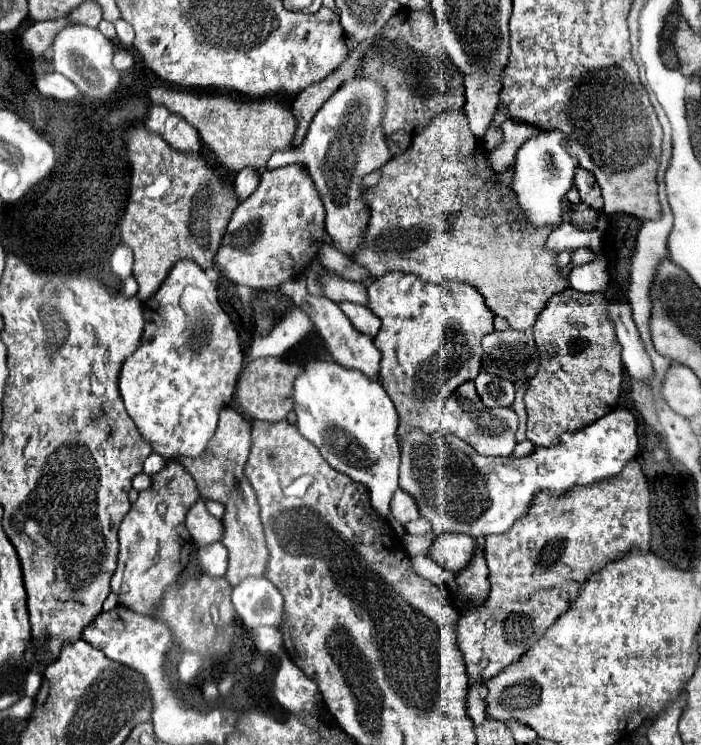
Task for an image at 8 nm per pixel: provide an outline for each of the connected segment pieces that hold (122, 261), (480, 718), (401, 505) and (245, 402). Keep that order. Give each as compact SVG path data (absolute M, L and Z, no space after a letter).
M118 246L110 258L110 266L112 266L112 272L126 280L128 276L132 276L132 264L134 264L134 256L132 256L132 250L126 248L126 246Z
M474 682L468 686L468 694L466 694L466 710L468 710L468 718L472 718L474 724L480 724L486 720L484 714L484 702L486 702L486 686L484 682Z
M400 488L396 490L392 502L390 502L390 510L392 510L392 516L402 524L406 526L408 522L416 520L420 514L418 514L418 508L416 508L416 502L412 500L412 496L408 496L406 492L402 492Z
M260 358L250 362L238 378L236 400L240 408L250 418L268 420L268 422L284 420L286 414L292 410L292 386L294 386L294 380L300 376L300 372L302 372L302 366L290 364L282 358Z

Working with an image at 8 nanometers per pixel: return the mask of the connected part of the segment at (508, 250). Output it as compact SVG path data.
M464 108L460 110L448 110L444 114L438 114L430 126L426 126L420 134L414 136L412 140L412 146L400 154L400 156L394 156L388 164L384 164L382 168L382 180L368 188L366 190L366 202L370 204L372 208L372 218L370 218L370 226L368 226L368 232L366 232L366 242L362 246L362 250L356 254L356 262L360 266L364 266L372 278L378 278L386 272L410 272L410 274L416 274L420 276L422 280L428 280L428 282L444 282L444 280L456 280L456 282L468 282L472 286L476 286L480 290L480 294L484 296L486 304L490 306L490 310L496 314L496 316L502 316L508 320L510 328L514 330L530 330L538 318L538 314L544 310L546 302L550 296L558 294L558 292L564 292L566 288L570 288L570 282L568 282L568 276L562 274L562 268L556 264L556 258L558 254L548 250L546 248L546 240L548 236L558 228L558 226L540 226L540 228L534 228L534 226L526 226L518 216L522 216L522 210L518 206L518 200L512 192L512 180L514 180L514 164L508 166L508 170L496 174L488 164L486 164L486 152L484 152L484 146L482 142L472 134L472 130L468 130L468 120L466 120L466 114L464 114Z

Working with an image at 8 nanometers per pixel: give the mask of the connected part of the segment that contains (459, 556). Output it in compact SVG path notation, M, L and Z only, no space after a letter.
M440 534L432 548L430 556L448 572L458 574L468 562L472 562L472 554L476 552L476 540L468 534Z

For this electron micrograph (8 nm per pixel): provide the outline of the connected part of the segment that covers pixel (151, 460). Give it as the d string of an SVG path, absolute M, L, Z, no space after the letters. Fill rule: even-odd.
M150 454L150 456L146 458L146 462L144 462L144 472L146 472L146 474L154 474L154 472L162 470L164 464L166 464L166 460L160 458L160 454Z

